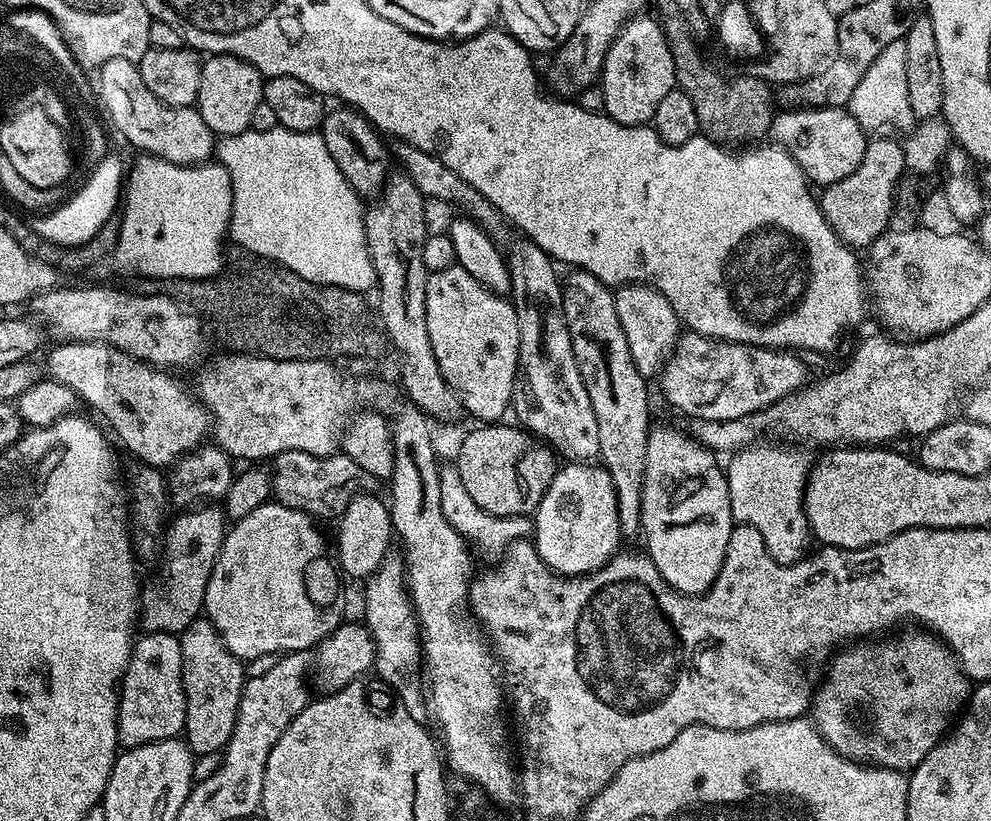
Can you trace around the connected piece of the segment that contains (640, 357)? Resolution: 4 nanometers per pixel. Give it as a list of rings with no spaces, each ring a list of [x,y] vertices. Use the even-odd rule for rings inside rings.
[[[622,284],[615,289],[614,295],[618,322],[622,322],[622,334],[626,334],[626,346],[630,346],[634,366],[646,378],[659,377],[682,335],[674,306],[670,306],[668,299],[651,284]]]

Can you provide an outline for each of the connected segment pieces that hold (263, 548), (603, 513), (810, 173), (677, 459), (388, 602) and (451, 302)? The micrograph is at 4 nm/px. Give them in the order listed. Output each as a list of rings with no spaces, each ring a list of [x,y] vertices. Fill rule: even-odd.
[[[267,502],[258,506],[249,516],[235,521],[227,529],[224,545],[220,548],[220,556],[216,560],[216,565],[208,572],[208,585],[206,586],[206,594],[204,595],[203,611],[206,613],[207,619],[212,621],[217,632],[220,633],[224,644],[230,650],[230,654],[234,654],[238,659],[251,662],[251,660],[258,659],[259,656],[272,658],[277,654],[306,652],[315,649],[320,641],[325,640],[345,619],[344,600],[340,597],[341,573],[338,571],[337,561],[333,557],[332,560],[328,557],[328,548],[324,545],[324,536],[316,529],[316,524],[317,521],[302,510],[294,510],[285,504]]]
[[[592,462],[565,463],[534,513],[534,543],[544,565],[561,576],[597,572],[616,555],[620,540],[618,502],[610,474]]]
[[[804,106],[799,110],[777,111],[772,117],[770,136],[776,139],[773,141],[779,147],[792,155],[804,175],[816,186],[842,182],[842,178],[854,174],[854,170],[858,170],[858,162],[862,162],[862,154],[866,154],[869,141],[863,126],[855,120],[847,107]]]
[[[653,427],[648,433],[646,446],[646,478],[642,490],[642,510],[640,526],[642,537],[648,543],[646,555],[652,559],[654,566],[662,574],[675,592],[683,596],[703,596],[722,570],[724,555],[732,537],[734,521],[728,477],[722,464],[719,464],[717,453],[705,448],[695,435],[679,432],[676,428]]]
[[[389,554],[384,557],[380,569],[373,576],[367,577],[368,589],[364,592],[364,617],[368,633],[376,643],[377,672],[386,683],[392,684],[400,695],[399,703],[409,716],[421,722],[429,719],[426,703],[426,684],[422,679],[422,641],[420,622],[412,605],[412,596],[408,593],[408,577],[404,570],[404,561],[399,555]]]
[[[453,266],[446,270],[438,270],[429,275],[426,282],[426,330],[430,330],[430,346],[434,346],[434,358],[438,362],[438,370],[442,370],[442,378],[446,378],[446,382],[458,394],[458,398],[462,402],[465,413],[470,417],[477,416],[480,422],[500,422],[505,419],[504,411],[509,411],[510,405],[513,403],[514,395],[512,391],[516,388],[516,380],[518,384],[518,369],[520,366],[520,339],[518,338],[518,314],[516,307],[512,305],[511,299],[500,296],[496,292],[491,292],[485,284],[478,282],[478,278],[474,278],[470,274],[466,274],[466,270],[462,270],[459,266]]]

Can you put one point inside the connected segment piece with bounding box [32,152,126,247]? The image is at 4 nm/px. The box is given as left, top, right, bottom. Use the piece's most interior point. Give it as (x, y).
(78, 221)

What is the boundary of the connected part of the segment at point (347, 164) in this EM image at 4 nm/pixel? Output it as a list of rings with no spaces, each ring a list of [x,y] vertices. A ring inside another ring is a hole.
[[[336,106],[327,113],[322,125],[322,135],[326,142],[326,150],[330,150],[330,158],[338,162],[338,170],[346,178],[346,182],[361,198],[375,198],[384,190],[390,169],[390,148],[382,139],[381,133],[373,128],[363,114],[348,106]],[[381,140],[381,141],[380,141]]]

